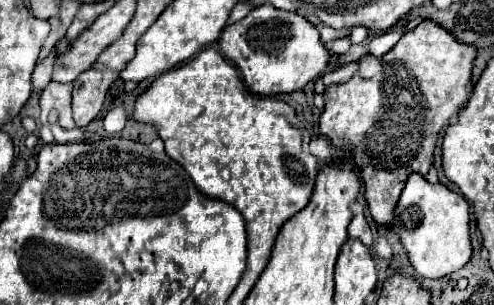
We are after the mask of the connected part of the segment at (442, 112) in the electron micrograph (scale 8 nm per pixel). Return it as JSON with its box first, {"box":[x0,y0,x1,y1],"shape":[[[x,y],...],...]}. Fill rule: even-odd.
{"box":[319,19,475,223],"shape":[[[425,19],[415,29],[407,31],[389,53],[381,57],[367,55],[367,59],[361,59],[359,71],[347,83],[331,85],[325,91],[325,111],[319,119],[319,131],[327,139],[331,139],[333,145],[351,153],[353,161],[359,165],[365,183],[365,199],[371,217],[377,223],[391,223],[399,193],[413,171],[421,173],[423,177],[427,175],[433,163],[435,141],[439,137],[441,127],[445,127],[451,121],[451,117],[459,113],[461,105],[469,99],[475,57],[475,45],[463,45],[455,39],[453,33],[443,29],[439,23]]]}

